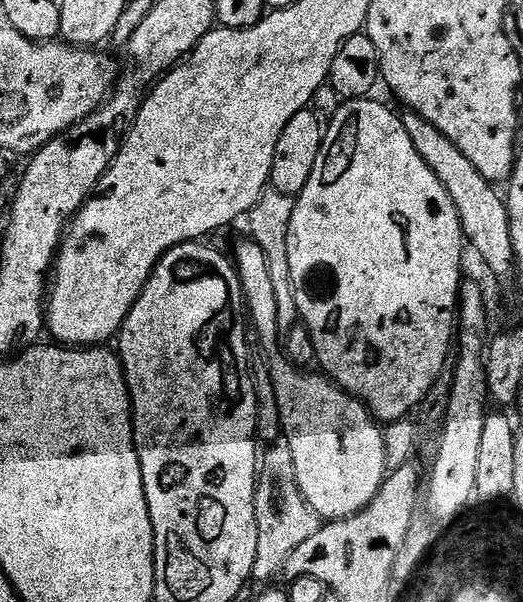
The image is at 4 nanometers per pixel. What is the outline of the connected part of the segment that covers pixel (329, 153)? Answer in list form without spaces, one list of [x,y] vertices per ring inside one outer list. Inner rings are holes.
[[[348,99],[343,102],[344,105],[332,117],[332,122],[327,122],[324,129],[324,142],[320,148],[318,155],[318,163],[314,163],[314,171],[310,171],[310,183],[306,183],[306,187],[302,187],[299,197],[295,198],[296,206],[294,207],[294,215],[290,215],[290,231],[286,239],[286,255],[290,255],[290,279],[294,287],[294,299],[296,300],[296,312],[299,320],[305,329],[310,331],[310,339],[314,339],[314,351],[316,352],[316,365],[321,369],[323,376],[333,381],[339,389],[345,389],[352,397],[360,398],[360,401],[372,416],[381,423],[391,423],[393,421],[402,421],[409,416],[411,409],[419,410],[423,406],[424,398],[428,396],[430,387],[434,387],[434,383],[438,379],[438,375],[442,371],[443,364],[446,363],[446,357],[449,350],[454,345],[454,330],[458,325],[458,302],[460,299],[460,287],[462,284],[462,276],[460,272],[464,269],[464,249],[466,250],[466,238],[462,231],[462,223],[458,217],[458,207],[454,207],[454,199],[450,199],[450,195],[446,191],[446,187],[442,187],[442,183],[438,183],[438,175],[434,175],[434,171],[430,171],[430,167],[426,163],[426,159],[422,159],[422,155],[418,155],[418,150],[414,147],[414,142],[410,140],[410,135],[406,135],[406,127],[400,122],[400,113],[394,111],[391,113],[386,106],[380,101],[372,101],[373,99]]]

